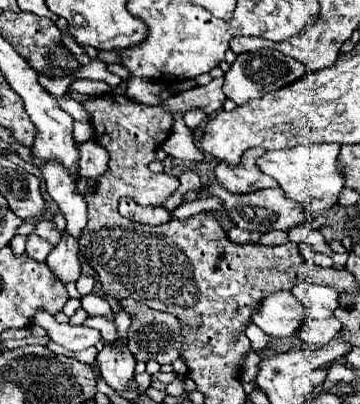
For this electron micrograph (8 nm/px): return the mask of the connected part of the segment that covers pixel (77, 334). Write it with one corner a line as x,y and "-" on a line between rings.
38,312
32,320
34,324
42,326
48,332
48,338
70,352
80,352
80,348
94,346
102,334
96,328
86,328
86,326
70,326
70,324
60,324
56,318
48,312

